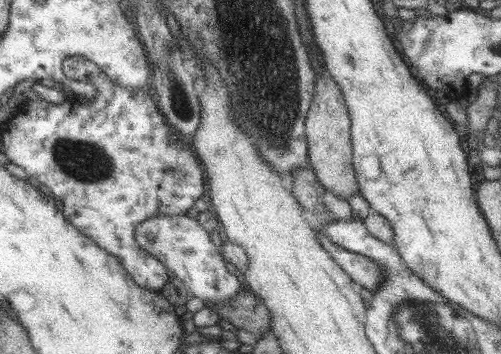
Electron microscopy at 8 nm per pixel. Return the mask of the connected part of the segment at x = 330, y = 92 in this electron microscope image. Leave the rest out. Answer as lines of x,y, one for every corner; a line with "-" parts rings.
317,76
314,86
315,92
312,93
312,100
304,121
308,164
321,186
348,202
353,194
358,194
358,185
352,165
350,119
347,107
339,86
329,76
326,79

